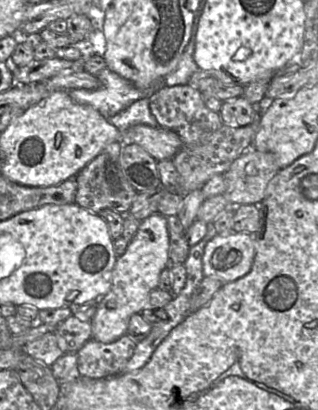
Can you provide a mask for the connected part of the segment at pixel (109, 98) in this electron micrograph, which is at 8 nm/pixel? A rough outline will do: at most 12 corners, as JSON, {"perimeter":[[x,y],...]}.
{"perimeter":[[108,68],[98,89],[67,91],[106,119],[167,86],[139,89]]}

